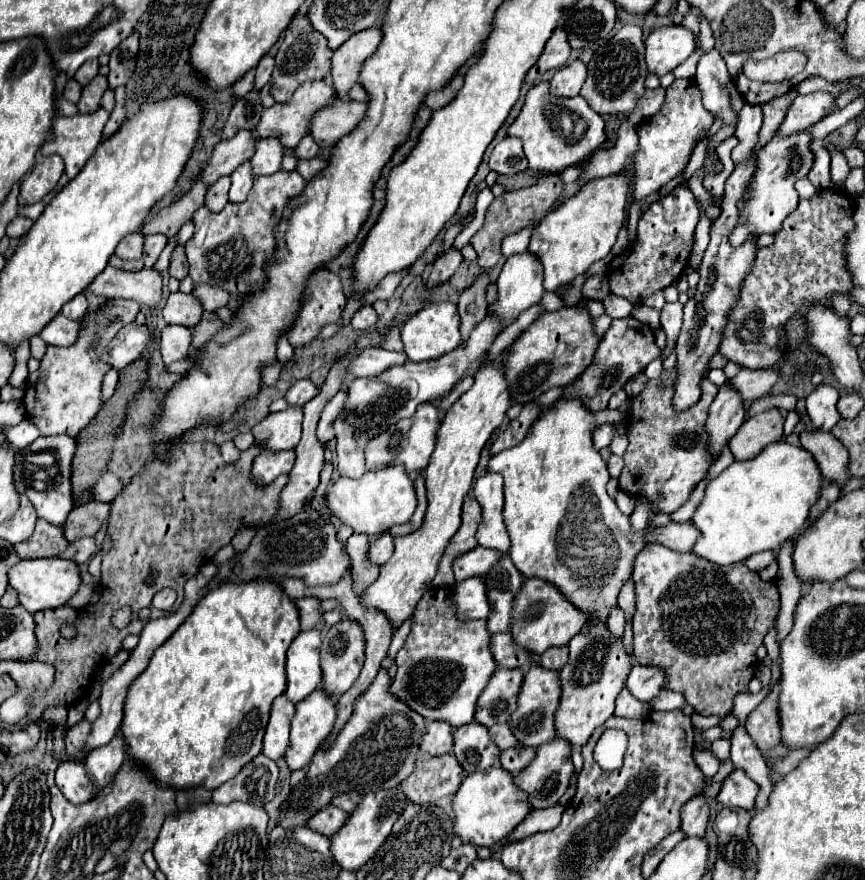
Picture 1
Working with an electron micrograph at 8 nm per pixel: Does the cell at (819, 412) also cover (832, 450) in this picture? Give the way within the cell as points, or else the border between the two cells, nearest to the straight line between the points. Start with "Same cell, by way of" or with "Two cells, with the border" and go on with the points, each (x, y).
Two cells, with the border (807, 413), (809, 419), (811, 419), (812, 421), (814, 428), (826, 432), (831, 431)

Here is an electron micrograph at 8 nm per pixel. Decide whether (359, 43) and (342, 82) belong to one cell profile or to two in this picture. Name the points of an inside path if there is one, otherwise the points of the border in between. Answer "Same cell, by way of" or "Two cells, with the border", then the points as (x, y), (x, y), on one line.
Same cell, by way of (351, 62)

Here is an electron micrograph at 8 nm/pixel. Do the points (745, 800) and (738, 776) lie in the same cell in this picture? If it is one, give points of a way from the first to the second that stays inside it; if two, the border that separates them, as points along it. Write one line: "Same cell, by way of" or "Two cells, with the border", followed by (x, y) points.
Same cell, by way of (744, 788)

